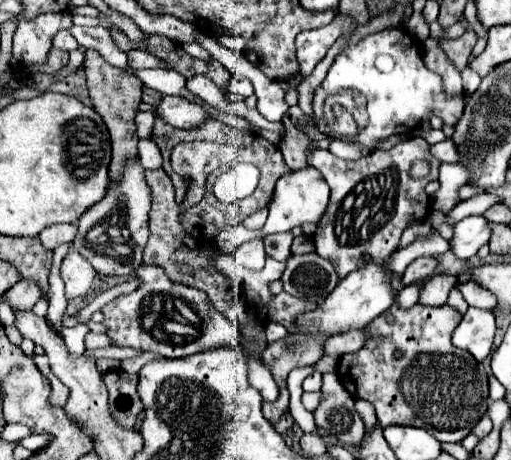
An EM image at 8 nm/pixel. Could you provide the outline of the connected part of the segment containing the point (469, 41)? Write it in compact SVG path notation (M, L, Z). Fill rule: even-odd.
M470 31L470 33L464 33L462 37L458 37L458 39L452 39L452 41L436 39L436 43L438 43L440 49L446 53L446 57L450 59L450 63L452 63L458 71L462 71L464 67L468 67L468 59L470 59L472 47L476 45L476 33Z

